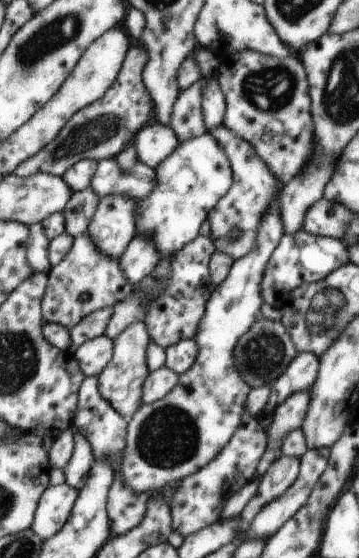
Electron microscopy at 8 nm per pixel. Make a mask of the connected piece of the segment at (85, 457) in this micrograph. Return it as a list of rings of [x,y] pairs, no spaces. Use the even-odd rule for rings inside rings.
[[[75,432],[73,437],[74,447],[70,461],[65,465],[63,471],[66,476],[66,483],[75,489],[82,487],[82,478],[89,473],[95,463],[95,457],[91,443],[80,434]]]

